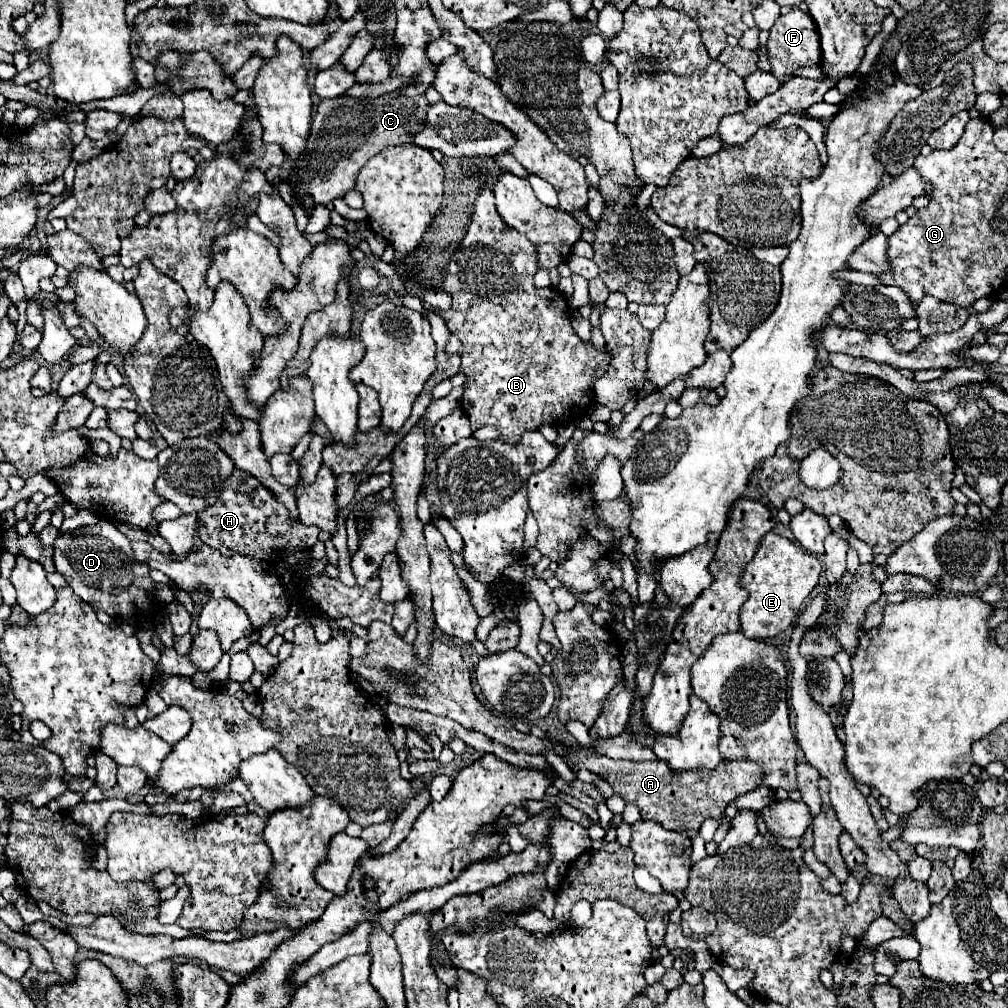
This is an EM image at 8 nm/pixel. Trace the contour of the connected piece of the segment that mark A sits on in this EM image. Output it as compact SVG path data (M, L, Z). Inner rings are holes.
M565 746L563 760L573 764L575 768L587 768L603 776L615 788L615 794L623 796L625 802L633 802L639 806L643 820L655 820L663 828L681 832L689 838L693 838L699 832L705 818L717 818L733 798L759 786L759 766L751 764L749 760L721 762L719 768L715 768L715 772L685 772L679 776L673 776L667 764L663 764L661 760L613 760L589 748L573 750L571 746Z

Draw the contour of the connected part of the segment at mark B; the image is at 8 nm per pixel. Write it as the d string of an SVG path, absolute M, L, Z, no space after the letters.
M481 184L479 192L477 192L477 206L473 210L473 220L471 220L471 226L463 238L463 242L459 244L459 248L453 252L451 256L451 262L443 274L443 284L441 288L453 298L451 300L451 308L449 310L433 310L435 314L439 314L447 328L451 330L451 334L455 334L461 342L463 342L463 348L459 352L461 356L461 372L467 376L465 384L463 384L463 400L461 400L461 408L467 412L469 420L471 420L471 430L477 430L481 426L495 426L499 430L499 438L503 442L509 442L509 444L517 444L523 436L523 432L527 430L535 430L539 424L551 424L551 426L563 426L563 424L569 424L569 422L575 422L579 420L587 410L589 406L593 404L593 382L595 382L595 370L597 368L607 368L609 364L609 354L607 352L597 352L593 348L591 342L585 342L581 340L575 330L571 328L571 318L569 318L569 312L567 312L567 302L563 298L563 294L559 290L553 290L551 286L549 288L537 288L533 284L533 276L535 276L535 270L537 270L537 248L535 244L527 242L527 238L523 234L519 234L515 228L507 226L505 220L499 216L497 212L497 206L495 206L495 196L493 196L493 190L489 184Z

